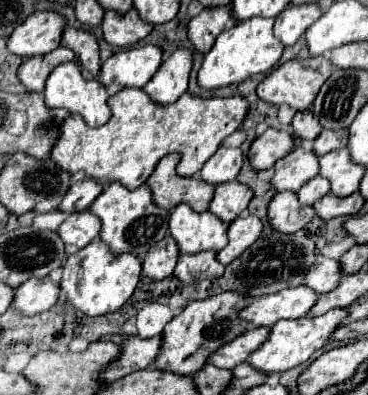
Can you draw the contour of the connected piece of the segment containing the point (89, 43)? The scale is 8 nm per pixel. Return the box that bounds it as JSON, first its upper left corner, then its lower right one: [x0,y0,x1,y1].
[60,28,100,80]

